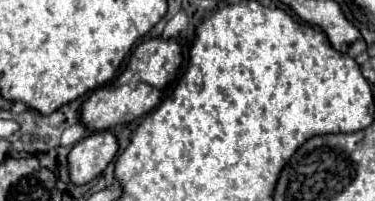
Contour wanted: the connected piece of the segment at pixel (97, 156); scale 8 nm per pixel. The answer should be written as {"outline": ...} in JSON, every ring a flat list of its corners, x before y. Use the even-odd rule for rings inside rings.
{"outline":[[97,131,81,139,77,145,73,145,67,157,71,181,75,185,85,185,101,175,115,157,117,149,117,139,109,131]]}

